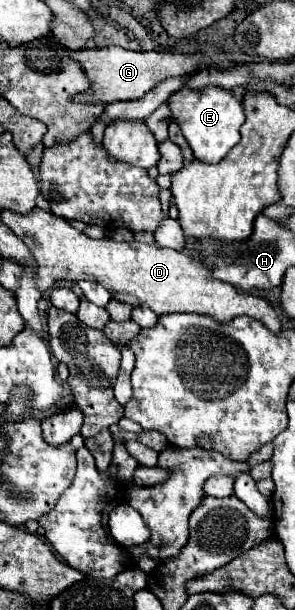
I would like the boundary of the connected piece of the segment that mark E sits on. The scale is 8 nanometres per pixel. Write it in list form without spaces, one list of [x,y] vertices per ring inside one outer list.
[[[207,85],[201,91],[183,87],[169,97],[169,109],[179,123],[183,137],[191,145],[195,159],[203,163],[219,163],[223,157],[227,157],[235,143],[239,143],[239,129],[245,121],[245,115],[241,99],[229,89],[217,85]]]

